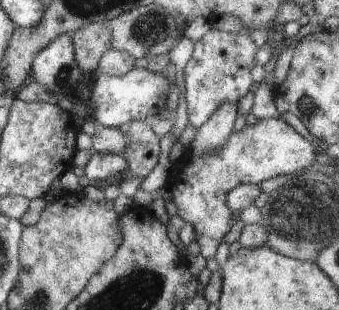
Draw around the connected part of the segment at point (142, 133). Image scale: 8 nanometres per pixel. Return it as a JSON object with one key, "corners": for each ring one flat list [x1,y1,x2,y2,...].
{"corners":[[131,120,120,128,127,136,122,158,129,164,130,177,134,183,145,179,158,164,160,138,151,128,150,120]]}

